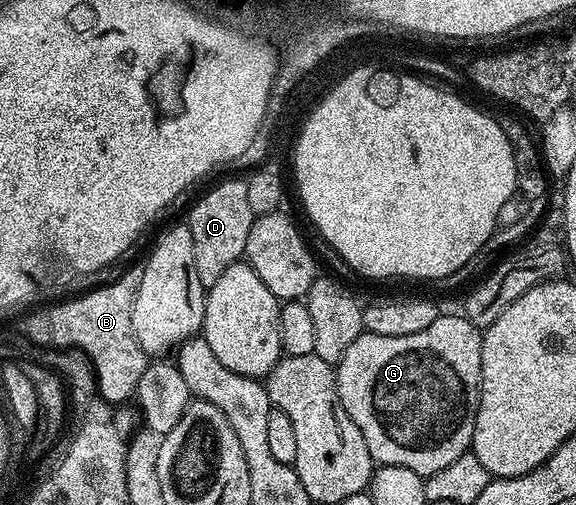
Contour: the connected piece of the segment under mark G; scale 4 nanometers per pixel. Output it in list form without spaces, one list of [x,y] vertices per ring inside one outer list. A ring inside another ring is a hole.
[[[441,314],[431,325],[425,326],[425,330],[417,330],[417,334],[401,334],[400,336],[386,336],[385,334],[373,334],[364,330],[355,339],[353,346],[345,350],[345,354],[335,368],[335,381],[337,382],[337,394],[345,414],[353,418],[357,430],[361,430],[361,438],[365,438],[365,446],[369,446],[369,454],[376,465],[392,464],[393,466],[405,466],[413,470],[418,476],[428,477],[437,470],[445,470],[449,462],[456,458],[461,458],[471,447],[473,438],[473,426],[475,425],[475,415],[479,405],[479,379],[481,378],[481,346],[483,345],[483,333],[473,322],[469,322],[466,316],[456,314],[447,316]]]

